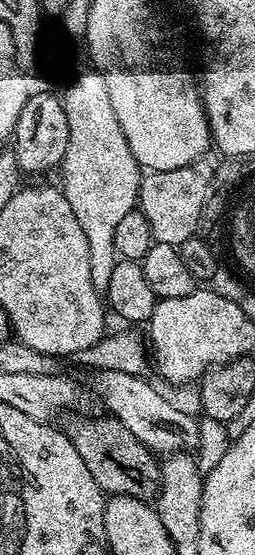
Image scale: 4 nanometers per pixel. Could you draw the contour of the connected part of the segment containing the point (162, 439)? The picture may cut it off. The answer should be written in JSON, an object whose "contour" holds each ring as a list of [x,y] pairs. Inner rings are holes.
{"contour":[[[97,370],[92,373],[93,392],[101,396],[105,403],[104,411],[112,414],[145,448],[155,454],[172,454],[189,452],[197,444],[201,436],[201,428],[181,408],[176,408],[161,392],[156,392],[145,376],[123,374],[120,370]]]}

